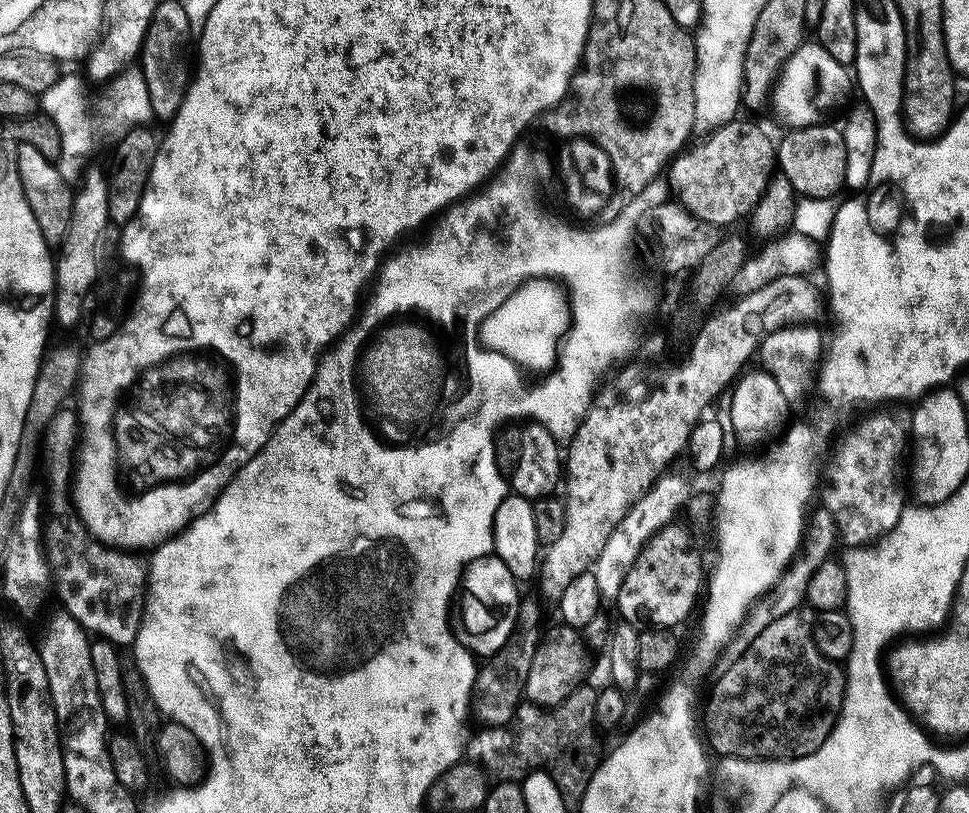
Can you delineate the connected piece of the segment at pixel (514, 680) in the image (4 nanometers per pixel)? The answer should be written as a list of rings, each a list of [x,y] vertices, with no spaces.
[[[521,623],[506,643],[479,665],[470,709],[481,720],[481,725],[500,728],[511,723],[516,708],[522,703],[524,683],[528,681],[530,662],[536,653],[539,636],[534,625]]]

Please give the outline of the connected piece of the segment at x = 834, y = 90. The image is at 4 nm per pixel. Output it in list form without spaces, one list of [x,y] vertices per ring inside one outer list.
[[[819,43],[801,44],[799,50],[779,69],[778,79],[770,92],[770,102],[772,98],[777,118],[782,123],[789,124],[787,127],[792,130],[821,123],[831,108],[838,107],[847,98],[848,76],[850,80],[849,69],[834,62],[834,58],[830,58],[830,54],[826,54],[826,50]]]

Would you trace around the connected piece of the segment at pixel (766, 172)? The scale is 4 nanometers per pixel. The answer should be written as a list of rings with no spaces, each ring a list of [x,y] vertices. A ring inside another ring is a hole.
[[[743,118],[724,124],[709,136],[701,148],[671,163],[672,180],[680,186],[681,205],[717,226],[725,226],[739,216],[747,217],[764,196],[778,164],[778,148],[758,125]]]

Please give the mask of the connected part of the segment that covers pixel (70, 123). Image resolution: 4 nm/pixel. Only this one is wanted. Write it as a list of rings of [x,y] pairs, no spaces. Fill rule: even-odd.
[[[124,70],[115,77],[114,83],[116,83],[116,100],[111,100],[108,96],[91,100],[88,97],[87,86],[78,77],[68,76],[68,74],[61,75],[56,85],[49,92],[43,93],[44,108],[48,111],[45,112],[47,119],[55,124],[62,138],[58,167],[64,180],[76,182],[76,179],[83,174],[88,159],[107,140],[115,141],[125,136],[132,128],[147,125],[148,119],[153,119],[152,102],[143,72]]]

